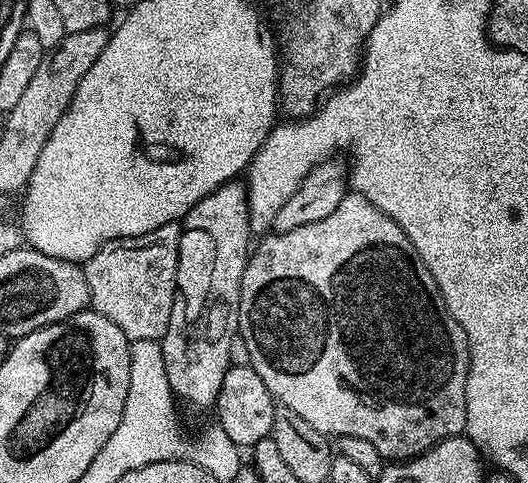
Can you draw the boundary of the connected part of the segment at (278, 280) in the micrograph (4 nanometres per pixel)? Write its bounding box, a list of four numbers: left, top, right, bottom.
[238,194,470,462]

